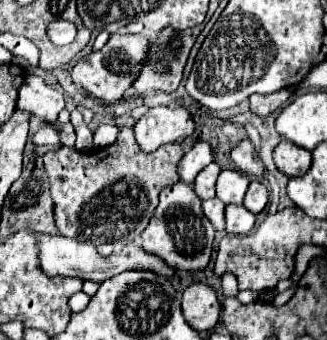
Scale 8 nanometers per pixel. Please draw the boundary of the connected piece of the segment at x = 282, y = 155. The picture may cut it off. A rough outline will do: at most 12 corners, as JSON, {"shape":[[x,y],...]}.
{"shape":[[283,140],[273,150],[275,166],[289,178],[311,168],[311,152]]}

